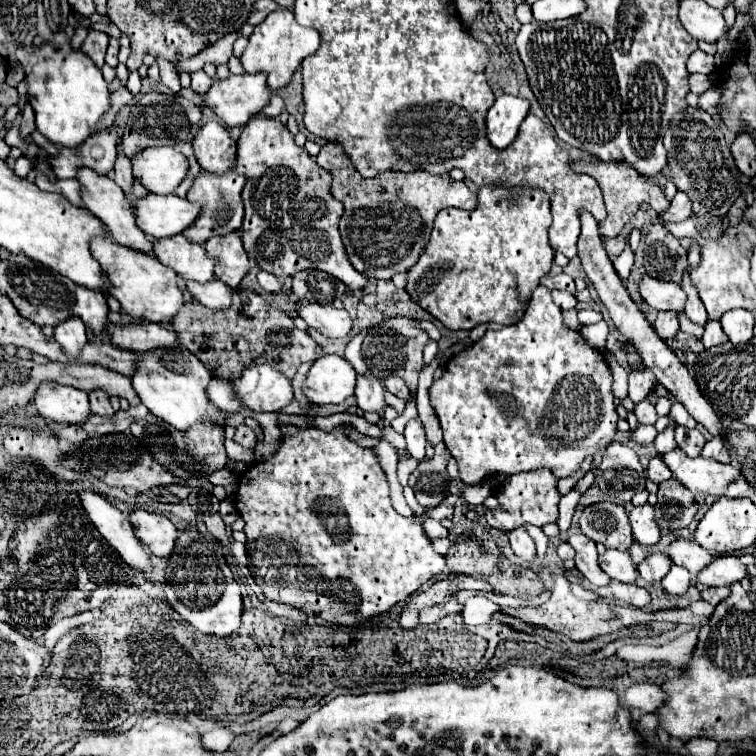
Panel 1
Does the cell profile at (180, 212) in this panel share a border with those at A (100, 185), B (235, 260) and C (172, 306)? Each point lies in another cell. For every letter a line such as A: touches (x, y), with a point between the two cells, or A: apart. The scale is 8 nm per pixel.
A: touches (138, 225)
B: apart
C: apart

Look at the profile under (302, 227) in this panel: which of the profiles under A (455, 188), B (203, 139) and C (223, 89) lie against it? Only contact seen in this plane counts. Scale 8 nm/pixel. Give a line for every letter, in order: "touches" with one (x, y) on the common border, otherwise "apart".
A: touches (339, 219)
B: touches (235, 155)
C: touches (250, 118)

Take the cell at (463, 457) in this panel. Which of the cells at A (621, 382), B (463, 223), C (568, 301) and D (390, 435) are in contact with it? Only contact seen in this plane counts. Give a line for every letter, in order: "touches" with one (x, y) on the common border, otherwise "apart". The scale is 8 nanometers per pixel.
A: touches (611, 374)
B: touches (522, 314)
C: touches (554, 302)
D: apart

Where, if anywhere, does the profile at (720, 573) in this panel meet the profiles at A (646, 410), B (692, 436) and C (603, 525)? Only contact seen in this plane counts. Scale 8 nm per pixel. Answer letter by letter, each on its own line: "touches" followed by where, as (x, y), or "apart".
A: apart
B: apart
C: apart

